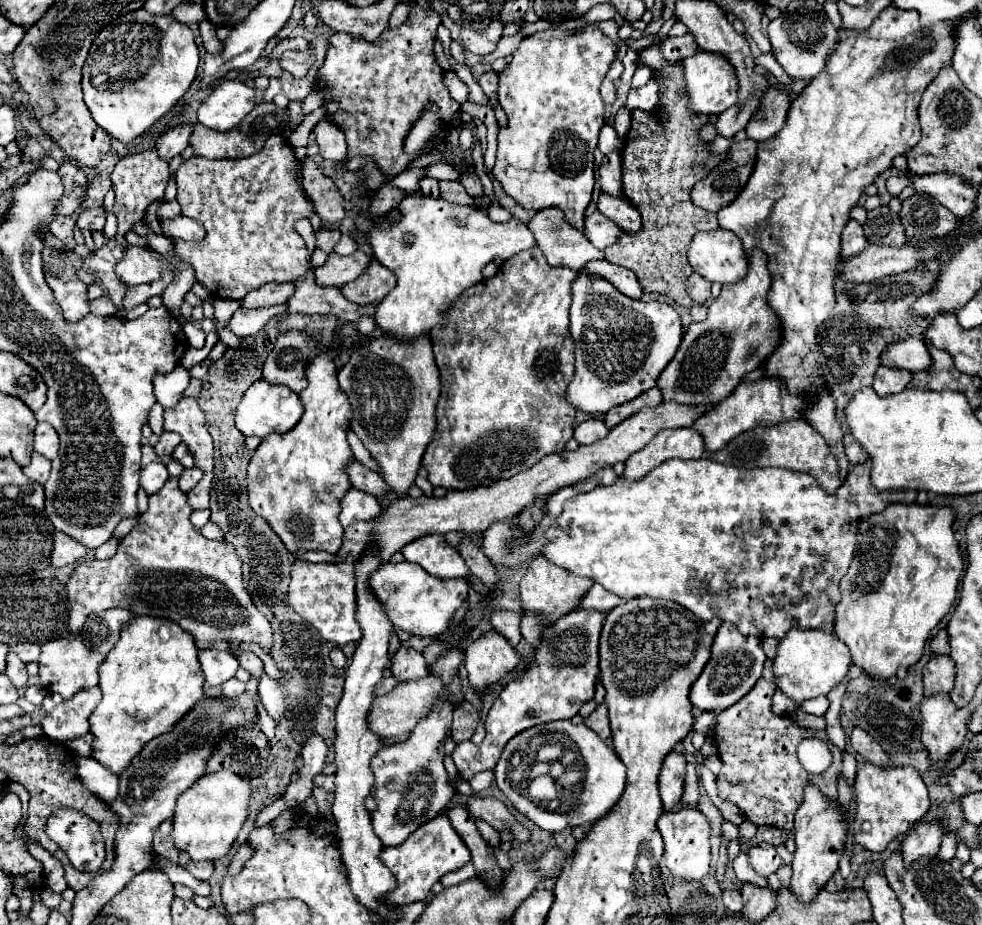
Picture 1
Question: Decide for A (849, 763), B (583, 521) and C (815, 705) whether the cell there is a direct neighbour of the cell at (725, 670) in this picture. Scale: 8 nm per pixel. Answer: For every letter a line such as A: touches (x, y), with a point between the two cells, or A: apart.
A: apart
B: touches (740, 631)
C: apart

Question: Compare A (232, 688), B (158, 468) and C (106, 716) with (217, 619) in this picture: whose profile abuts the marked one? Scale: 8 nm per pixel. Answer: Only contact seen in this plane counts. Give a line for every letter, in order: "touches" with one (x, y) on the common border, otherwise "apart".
A: apart
B: touches (160, 489)
C: touches (173, 621)

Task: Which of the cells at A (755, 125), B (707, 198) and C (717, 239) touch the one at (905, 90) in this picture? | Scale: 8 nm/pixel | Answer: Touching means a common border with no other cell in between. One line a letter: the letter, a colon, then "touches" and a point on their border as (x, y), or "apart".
A: touches (780, 129)
B: touches (745, 182)
C: touches (739, 239)

